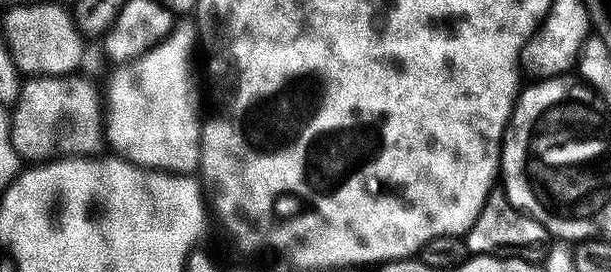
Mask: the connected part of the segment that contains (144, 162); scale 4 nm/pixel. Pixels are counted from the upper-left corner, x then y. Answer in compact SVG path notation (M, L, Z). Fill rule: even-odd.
M181 21L148 53L116 68L107 91L107 141L128 162L166 173L193 173L201 161L201 95L193 80L197 28Z

